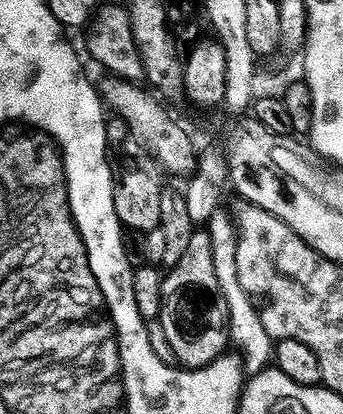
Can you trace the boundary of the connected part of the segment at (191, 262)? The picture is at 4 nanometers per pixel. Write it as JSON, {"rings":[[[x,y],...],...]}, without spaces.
{"rings":[[[193,228],[190,244],[186,247],[182,259],[164,273],[162,283],[162,307],[159,321],[166,340],[170,342],[170,351],[174,351],[177,362],[185,369],[202,369],[229,348],[228,309],[226,295],[222,291],[221,282],[214,273],[214,243],[210,241],[207,228]]]}

